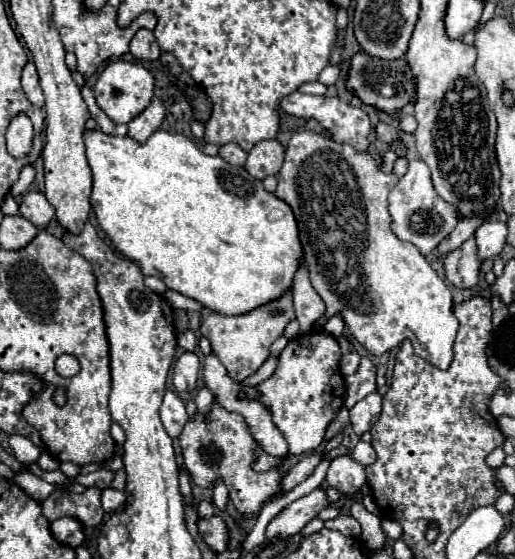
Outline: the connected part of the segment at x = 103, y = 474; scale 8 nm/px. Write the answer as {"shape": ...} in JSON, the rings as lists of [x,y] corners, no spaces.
{"shape":[[[98,469],[98,471],[88,473],[88,475],[82,475],[82,473],[80,473],[80,475],[76,477],[76,483],[84,485],[84,487],[100,487],[100,489],[106,489],[106,487],[110,487],[112,479],[114,479],[114,473],[112,473],[112,471],[108,471],[108,469]]]}

